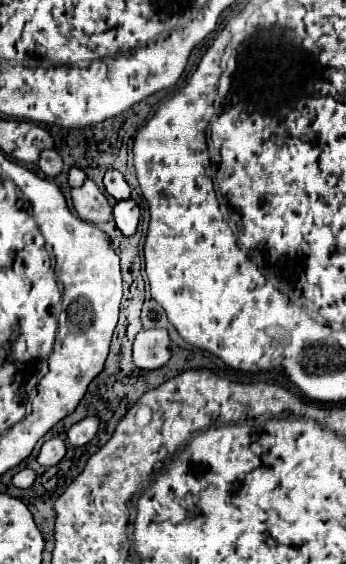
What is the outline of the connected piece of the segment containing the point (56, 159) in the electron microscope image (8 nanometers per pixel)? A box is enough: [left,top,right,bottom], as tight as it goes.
[39,150,63,176]

